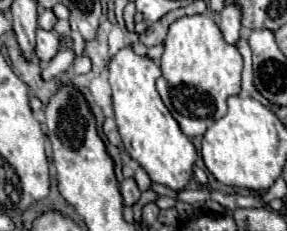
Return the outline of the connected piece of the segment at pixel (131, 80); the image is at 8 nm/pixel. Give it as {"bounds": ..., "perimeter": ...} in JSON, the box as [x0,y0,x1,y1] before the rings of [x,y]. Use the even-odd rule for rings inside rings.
{"bounds":[110,47,196,185],"perimeter":[[[122,47],[110,59],[110,85],[114,97],[114,111],[116,111],[116,125],[122,137],[126,153],[140,163],[140,167],[148,175],[184,175],[184,183],[188,185],[194,175],[196,163],[196,149],[192,141],[182,133],[178,121],[166,109],[158,91],[154,87],[156,79],[160,77],[160,67],[148,59],[140,57],[132,51],[132,47]]]}

